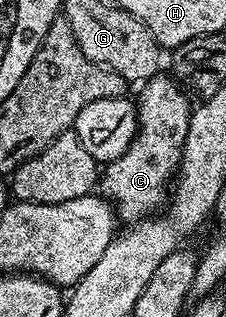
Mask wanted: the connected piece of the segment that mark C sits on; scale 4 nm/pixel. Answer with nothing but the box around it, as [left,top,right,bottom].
[100,74,192,225]

